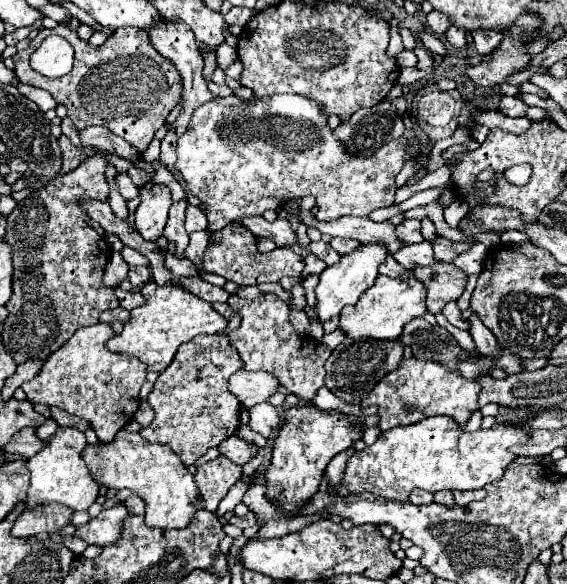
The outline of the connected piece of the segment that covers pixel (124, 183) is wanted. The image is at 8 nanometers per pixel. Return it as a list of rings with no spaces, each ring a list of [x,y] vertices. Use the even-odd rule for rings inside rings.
[[[120,172],[116,176],[116,180],[118,180],[118,188],[120,188],[120,194],[124,200],[134,200],[138,196],[138,188],[132,184],[132,180],[126,172]]]

